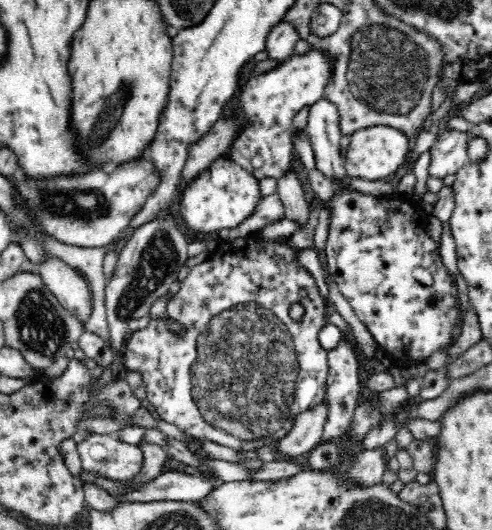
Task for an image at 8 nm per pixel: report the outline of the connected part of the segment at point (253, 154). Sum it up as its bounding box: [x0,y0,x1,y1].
[226,51,332,179]

